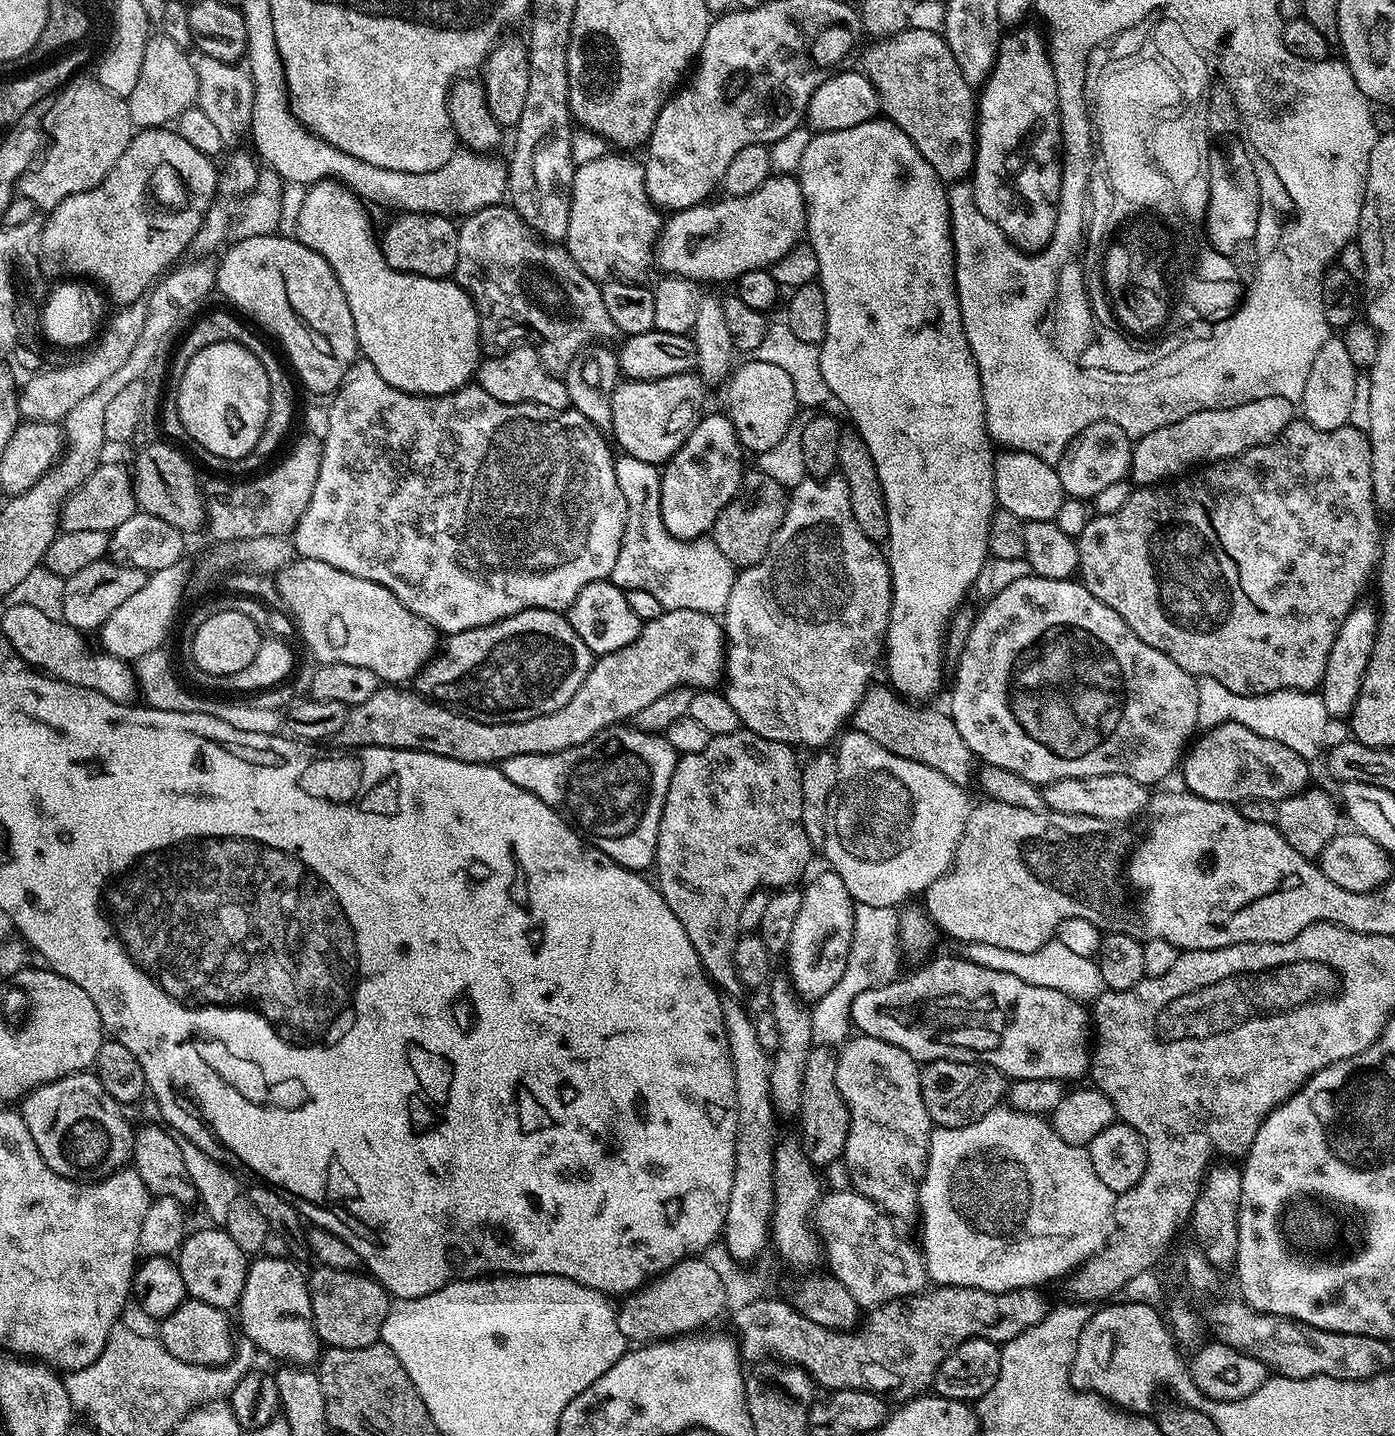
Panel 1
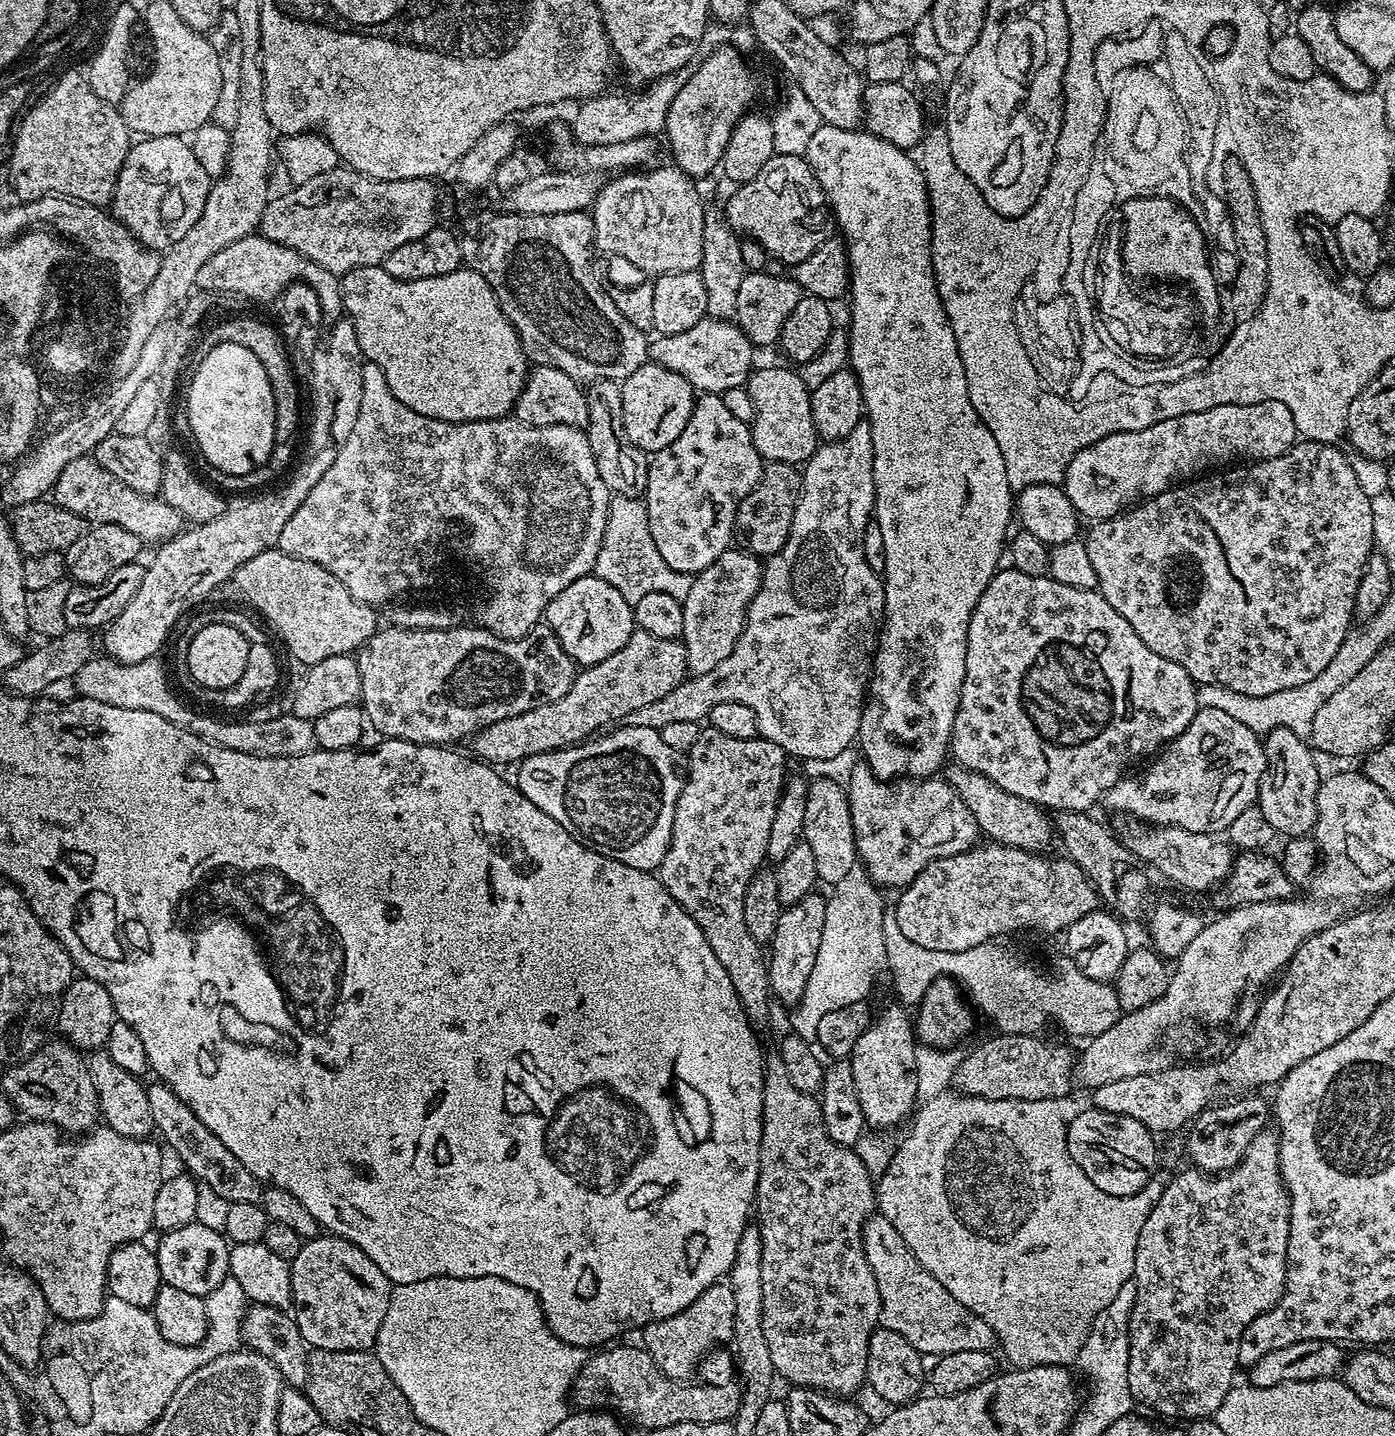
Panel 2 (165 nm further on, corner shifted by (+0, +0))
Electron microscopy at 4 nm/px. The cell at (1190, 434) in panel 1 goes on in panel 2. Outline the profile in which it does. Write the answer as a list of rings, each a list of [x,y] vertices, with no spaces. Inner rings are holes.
[[[1267,400],[1266,402],[1258,402],[1257,404],[1214,406],[1214,410],[1198,410],[1194,414],[1182,414],[1178,418],[1166,418],[1166,422],[1153,422],[1150,426],[1146,426],[1146,430],[1134,430],[1133,432],[1110,434],[1106,438],[1102,438],[1090,446],[1078,450],[1078,454],[1074,454],[1074,458],[1066,466],[1066,474],[1064,475],[1064,483],[1062,487],[1066,494],[1066,498],[1070,498],[1070,502],[1075,506],[1077,513],[1079,513],[1085,521],[1087,521],[1086,519],[1088,519],[1088,522],[1109,520],[1112,516],[1119,516],[1121,512],[1148,500],[1151,496],[1162,494],[1167,488],[1175,488],[1176,485],[1183,484],[1193,478],[1199,477],[1201,474],[1207,473],[1209,470],[1220,470],[1225,466],[1235,465],[1237,462],[1255,462],[1257,460],[1278,458],[1278,454],[1290,450],[1293,444],[1297,443],[1297,440],[1298,433],[1294,426],[1294,414],[1290,414],[1290,410],[1282,402]]]

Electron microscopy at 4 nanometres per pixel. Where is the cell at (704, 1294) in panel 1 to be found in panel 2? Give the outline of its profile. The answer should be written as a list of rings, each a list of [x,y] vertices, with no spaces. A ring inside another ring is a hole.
[[[726,1282],[711,1284],[686,1310],[670,1318],[662,1318],[653,1324],[646,1324],[642,1329],[644,1351],[654,1358],[657,1366],[672,1380],[687,1381],[696,1368],[696,1363],[707,1354],[708,1348],[715,1344],[729,1343],[734,1330],[734,1290]]]

